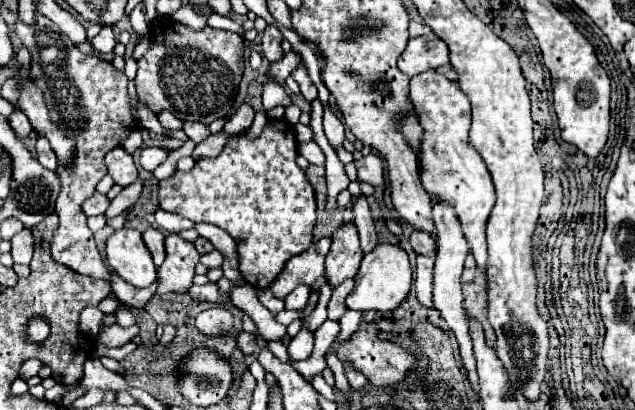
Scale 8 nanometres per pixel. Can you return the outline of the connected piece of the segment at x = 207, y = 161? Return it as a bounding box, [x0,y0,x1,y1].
[158,119,316,287]

